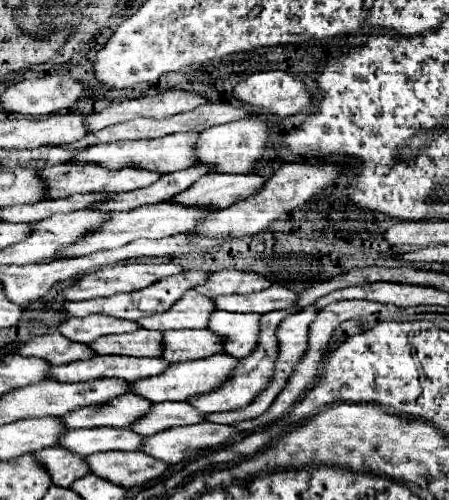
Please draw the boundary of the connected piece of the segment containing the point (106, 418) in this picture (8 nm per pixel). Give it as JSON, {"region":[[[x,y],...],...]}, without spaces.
{"region":[[[121,394],[111,398],[101,406],[85,406],[81,410],[73,410],[59,420],[65,422],[65,428],[95,428],[95,426],[115,426],[125,428],[141,418],[151,408],[151,402],[135,396],[135,394]]]}

